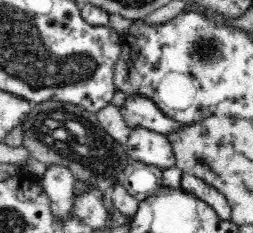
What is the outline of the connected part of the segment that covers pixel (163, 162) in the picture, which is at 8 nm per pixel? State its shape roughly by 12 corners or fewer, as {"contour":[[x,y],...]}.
{"contour":[[136,128],[126,154],[162,170],[176,166],[163,134]]}

